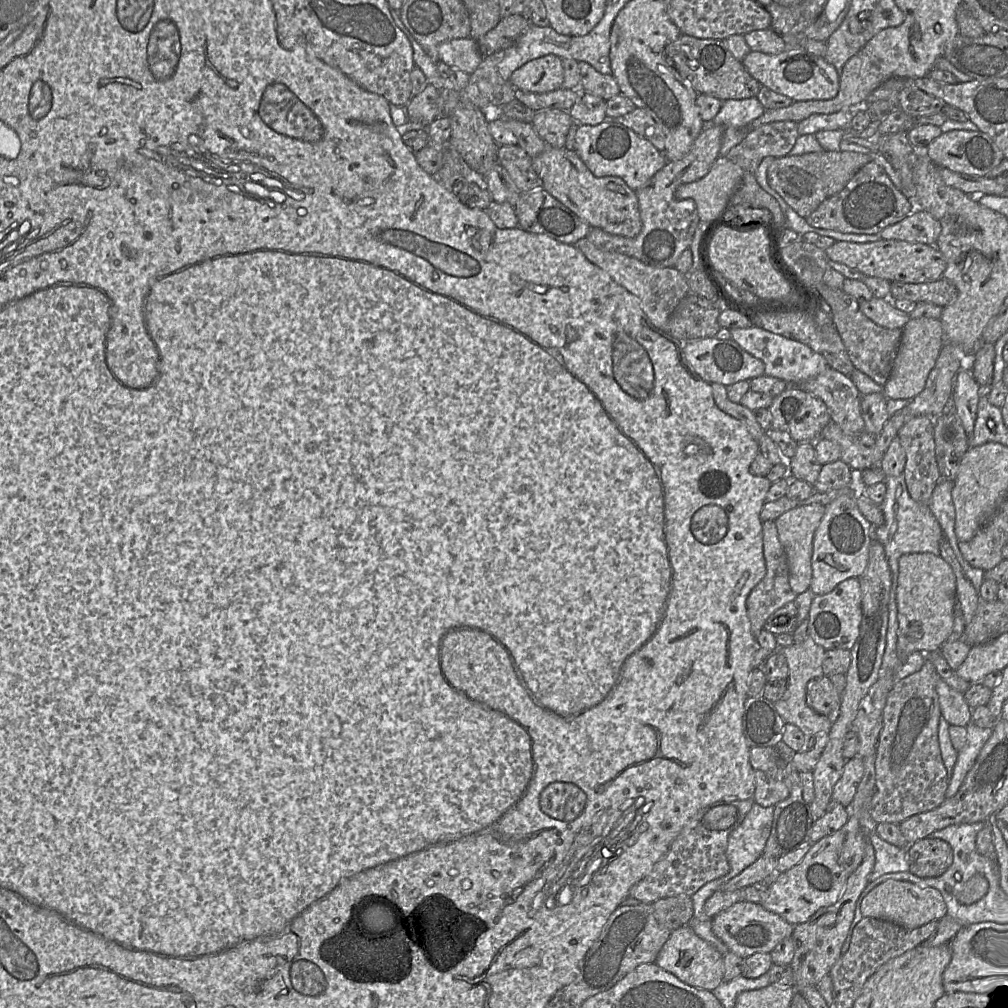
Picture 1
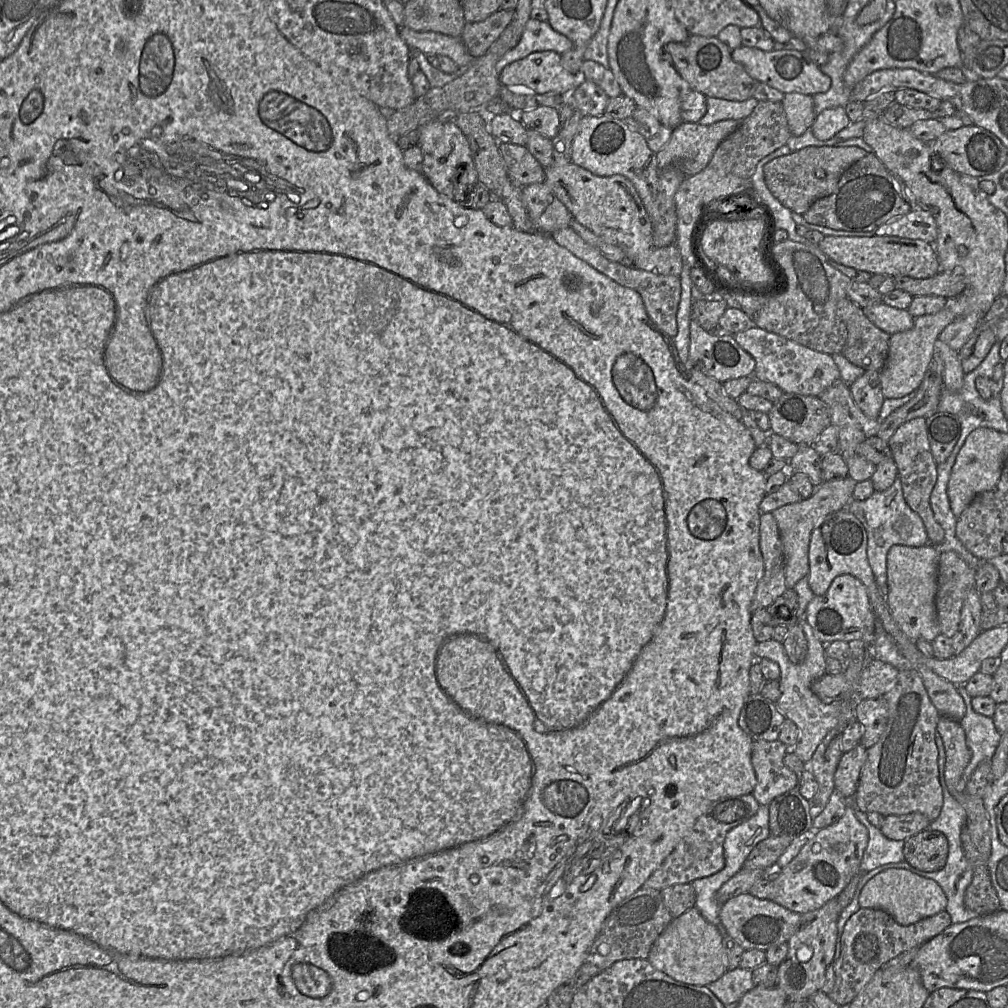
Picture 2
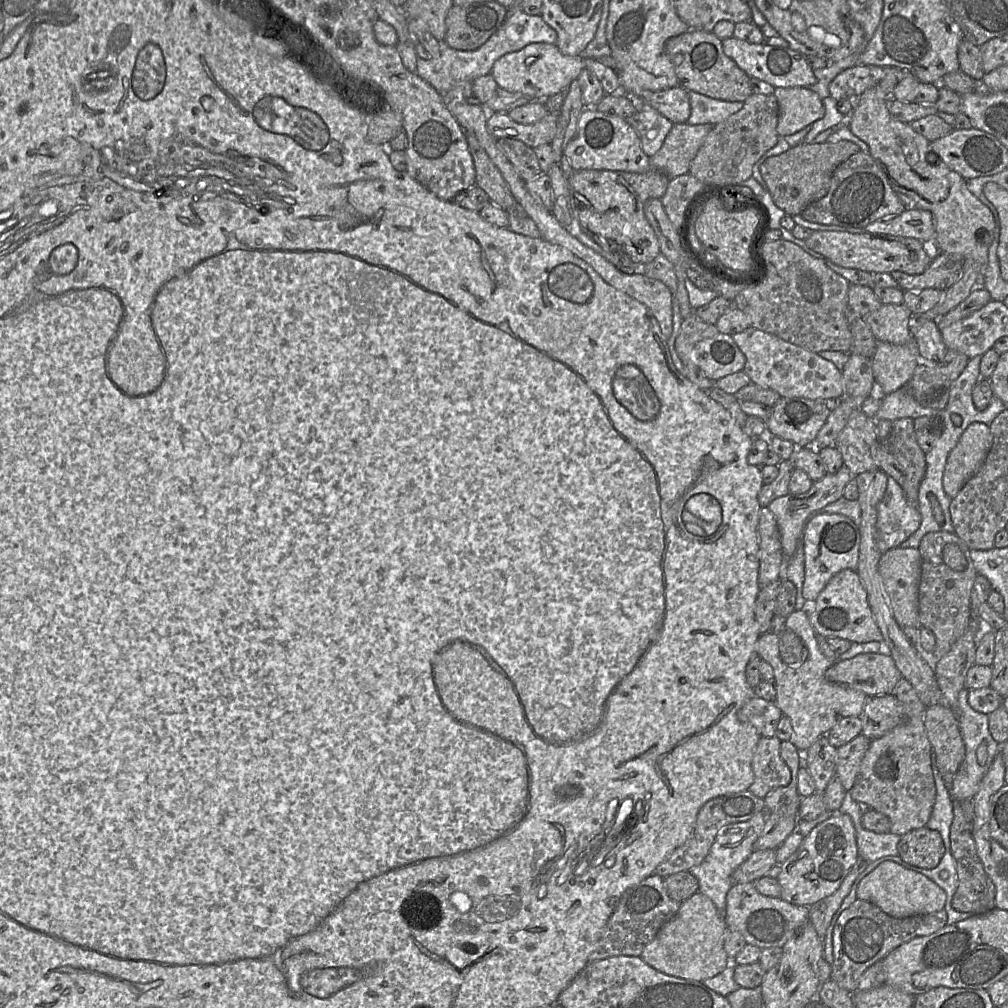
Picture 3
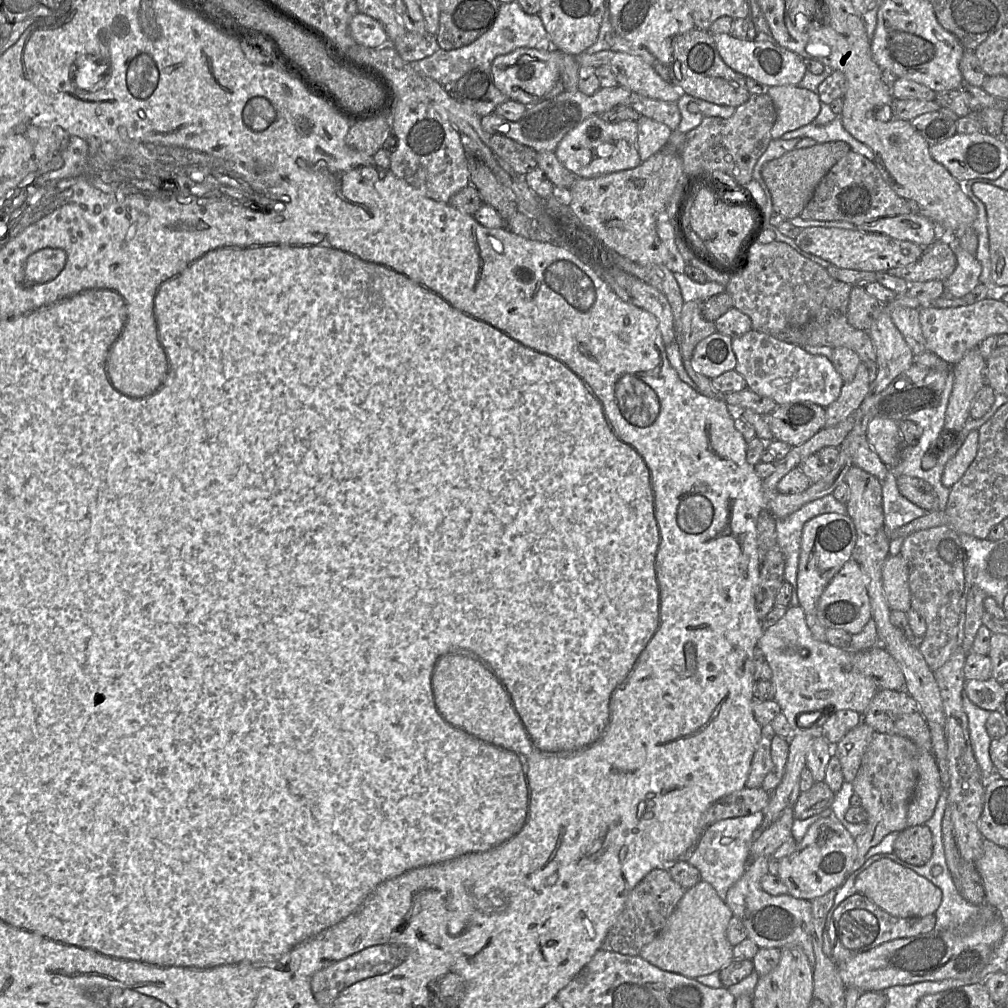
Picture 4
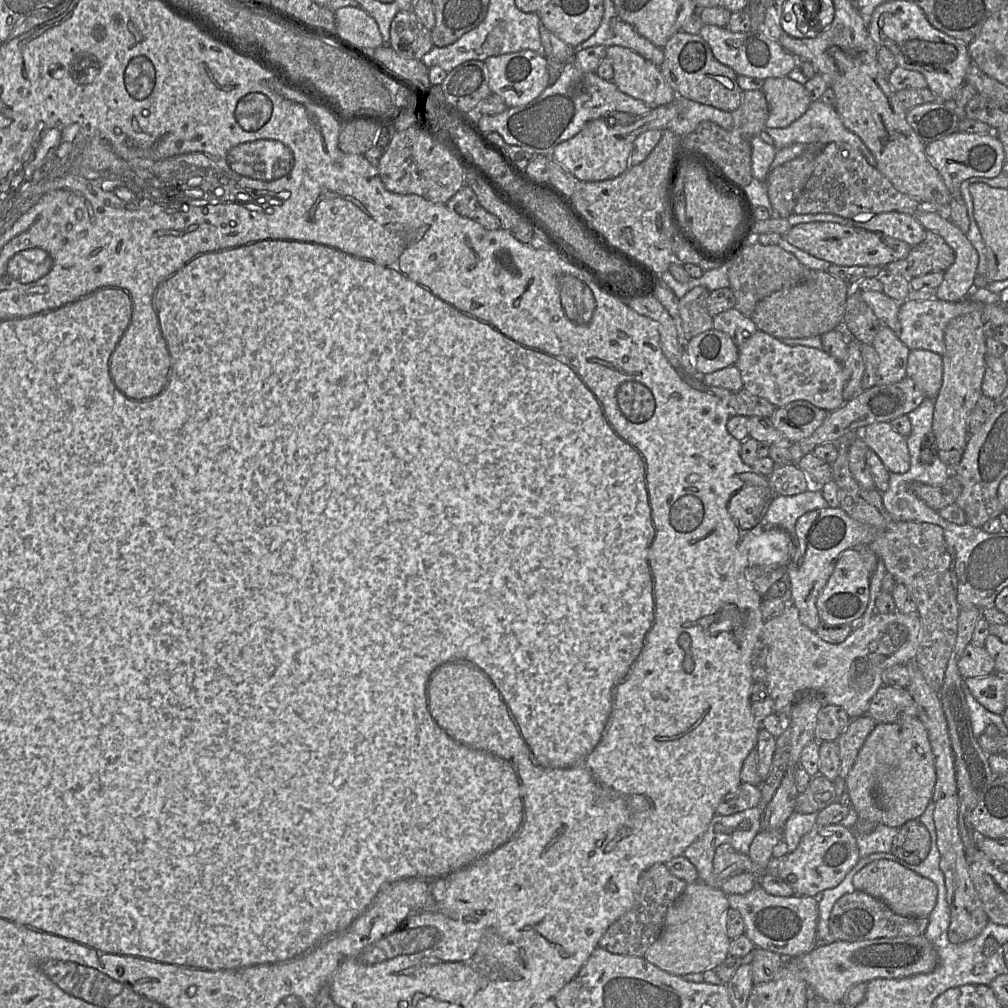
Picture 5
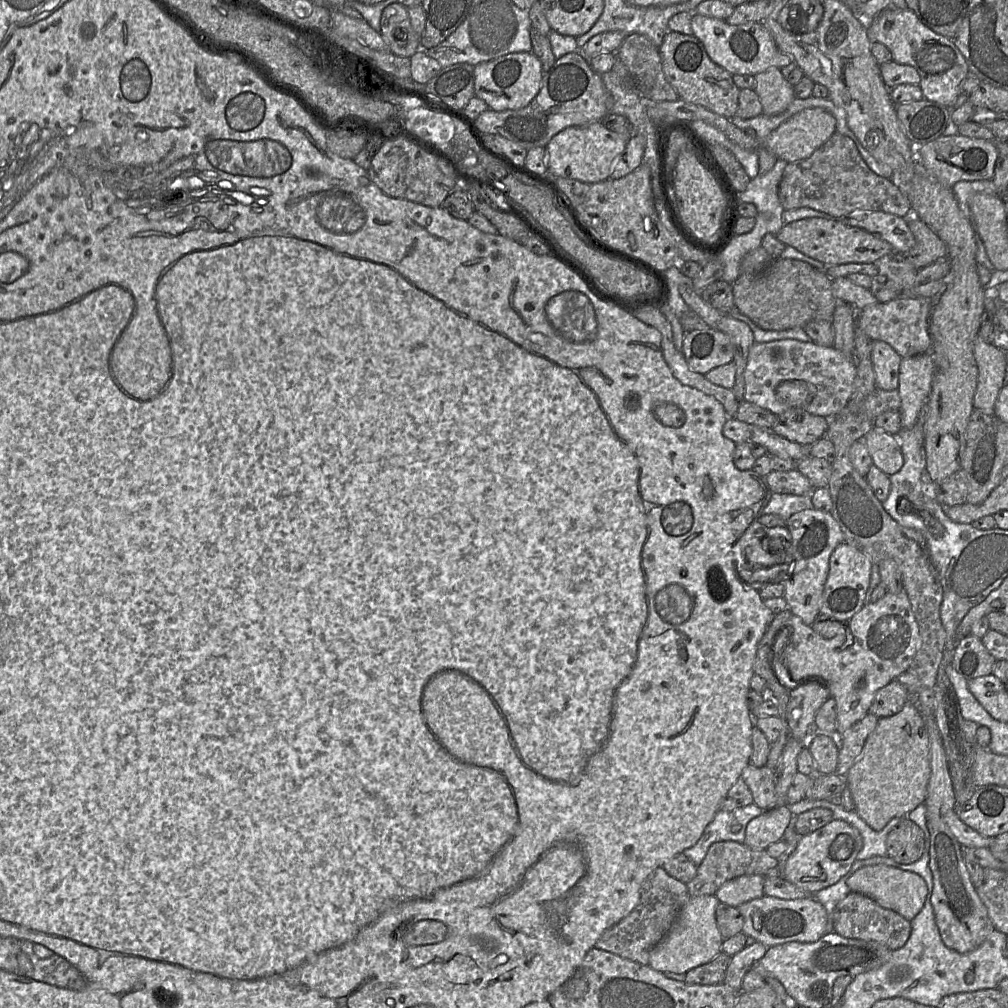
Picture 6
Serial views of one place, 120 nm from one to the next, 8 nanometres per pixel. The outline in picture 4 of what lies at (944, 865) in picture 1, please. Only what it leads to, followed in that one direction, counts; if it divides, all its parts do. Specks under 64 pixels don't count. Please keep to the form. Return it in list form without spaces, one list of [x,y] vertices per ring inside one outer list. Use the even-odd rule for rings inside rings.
[[[925,825],[907,827],[897,834],[893,853],[902,861],[915,866],[925,865],[932,857],[933,834]]]

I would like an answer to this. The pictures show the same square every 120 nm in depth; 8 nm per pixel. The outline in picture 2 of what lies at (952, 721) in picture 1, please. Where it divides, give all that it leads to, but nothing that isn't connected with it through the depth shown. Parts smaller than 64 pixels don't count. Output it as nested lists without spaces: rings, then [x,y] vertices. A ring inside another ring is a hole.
[[[925,665],[914,666],[919,671],[931,702],[941,716],[960,721],[966,714],[966,705],[958,687],[934,673]]]

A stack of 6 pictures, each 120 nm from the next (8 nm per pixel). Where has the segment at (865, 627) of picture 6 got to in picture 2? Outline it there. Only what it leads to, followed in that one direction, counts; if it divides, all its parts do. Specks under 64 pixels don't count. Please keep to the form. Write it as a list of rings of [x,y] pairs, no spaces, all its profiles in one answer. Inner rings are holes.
[[[804,619],[798,621],[801,624],[808,643],[808,651],[804,661],[800,664],[792,663],[783,647],[783,644],[775,639],[757,642],[754,646],[756,660],[767,658],[776,662],[780,667],[780,686],[781,696],[776,702],[776,706],[785,718],[795,723],[799,730],[799,739],[797,744],[791,748],[795,754],[809,765],[812,756],[830,730],[836,727],[842,714],[842,701],[832,703],[822,702],[812,691],[811,684],[814,680],[823,676],[826,671],[826,653],[825,644],[823,644],[815,635]]]

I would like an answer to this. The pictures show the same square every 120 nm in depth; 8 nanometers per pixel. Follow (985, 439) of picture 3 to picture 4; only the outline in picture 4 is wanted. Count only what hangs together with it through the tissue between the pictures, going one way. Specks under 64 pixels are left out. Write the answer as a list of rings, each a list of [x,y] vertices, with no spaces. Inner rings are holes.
[[[974,429],[965,437],[956,454],[946,463],[942,474],[942,483],[951,488],[965,473],[978,450],[979,432]]]

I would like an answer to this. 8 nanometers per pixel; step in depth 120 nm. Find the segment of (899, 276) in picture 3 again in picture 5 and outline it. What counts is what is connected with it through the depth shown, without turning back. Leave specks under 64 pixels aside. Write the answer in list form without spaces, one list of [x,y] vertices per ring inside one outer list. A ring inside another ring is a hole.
[[[926,230],[921,243],[912,247],[904,259],[884,266],[884,270],[912,279],[932,272],[945,272],[954,261],[954,251],[945,240],[935,232]]]

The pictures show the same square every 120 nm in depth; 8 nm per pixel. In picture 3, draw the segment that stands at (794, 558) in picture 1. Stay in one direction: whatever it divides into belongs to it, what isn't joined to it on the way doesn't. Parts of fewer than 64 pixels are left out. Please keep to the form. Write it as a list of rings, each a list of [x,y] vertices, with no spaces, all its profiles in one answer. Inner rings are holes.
[[[843,465],[836,473],[826,474],[818,481],[813,481],[810,489],[802,494],[786,494],[771,501],[768,505],[769,510],[774,514],[778,529],[780,531],[780,540],[783,550],[783,561],[781,563],[781,580],[786,578],[787,561],[794,554],[797,546],[801,542],[802,533],[806,522],[813,514],[826,505],[838,500],[843,496],[843,490],[846,484],[851,480],[852,475],[849,468]]]

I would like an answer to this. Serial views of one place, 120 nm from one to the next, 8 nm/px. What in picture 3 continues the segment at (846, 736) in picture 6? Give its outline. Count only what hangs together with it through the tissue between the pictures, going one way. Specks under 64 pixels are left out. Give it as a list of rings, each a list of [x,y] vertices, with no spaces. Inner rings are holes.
[[[860,734],[847,744],[837,748],[836,775],[846,792],[850,792],[854,785],[870,742],[871,740],[864,734]]]

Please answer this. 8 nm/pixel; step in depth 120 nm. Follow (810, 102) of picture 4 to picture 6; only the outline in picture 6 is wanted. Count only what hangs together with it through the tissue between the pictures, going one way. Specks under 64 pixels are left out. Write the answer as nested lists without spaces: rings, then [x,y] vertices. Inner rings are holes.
[[[770,67],[754,77],[754,91],[759,96],[763,113],[773,116],[786,111],[795,99],[794,86],[787,81],[780,68]]]

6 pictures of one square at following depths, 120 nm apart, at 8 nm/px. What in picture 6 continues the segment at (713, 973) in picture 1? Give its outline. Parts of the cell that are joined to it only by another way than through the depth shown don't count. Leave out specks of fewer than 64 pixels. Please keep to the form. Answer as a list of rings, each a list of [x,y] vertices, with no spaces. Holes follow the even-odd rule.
[[[715,895],[690,897],[669,931],[651,950],[648,965],[662,973],[686,974],[689,970],[706,964],[719,955],[724,941],[715,915],[719,903]]]

